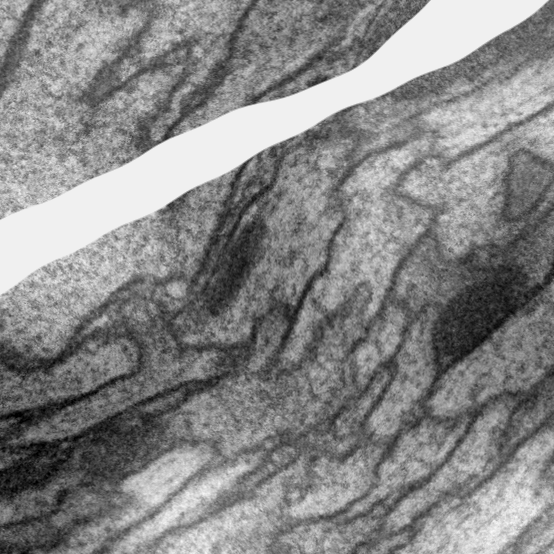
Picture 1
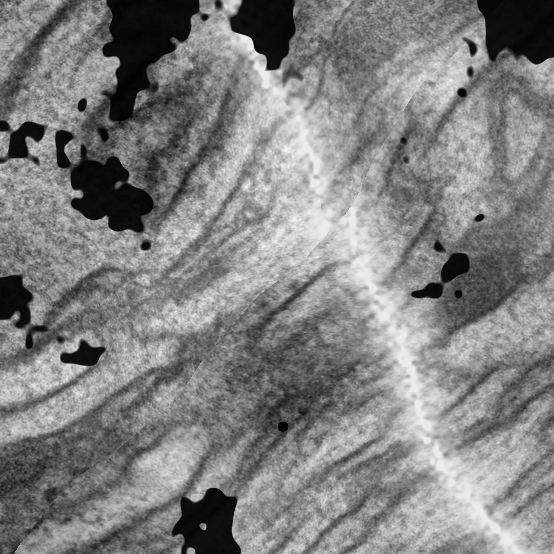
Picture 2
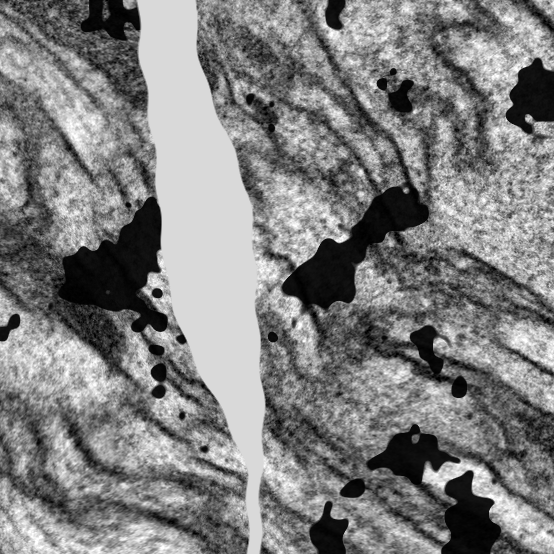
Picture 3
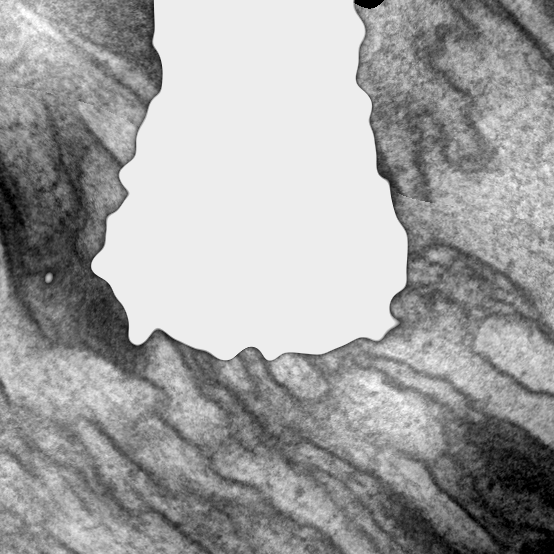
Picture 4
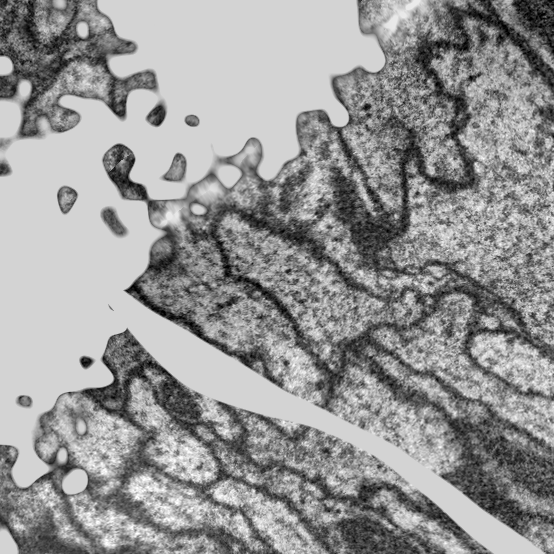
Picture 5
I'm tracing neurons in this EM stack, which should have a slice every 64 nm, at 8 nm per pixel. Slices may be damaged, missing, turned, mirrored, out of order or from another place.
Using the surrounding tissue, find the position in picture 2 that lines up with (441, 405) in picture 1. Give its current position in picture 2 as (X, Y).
(455, 355)

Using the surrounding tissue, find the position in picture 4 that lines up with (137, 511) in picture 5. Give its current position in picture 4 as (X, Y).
(164, 484)

